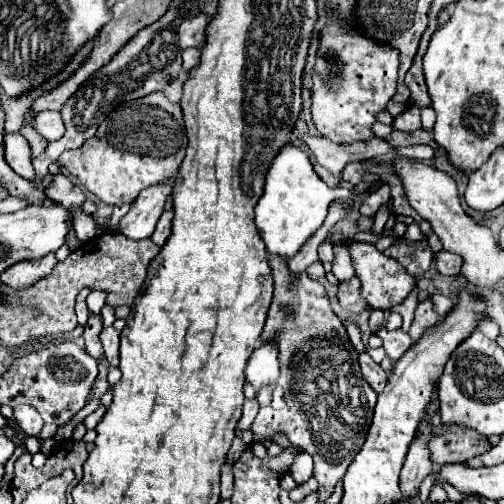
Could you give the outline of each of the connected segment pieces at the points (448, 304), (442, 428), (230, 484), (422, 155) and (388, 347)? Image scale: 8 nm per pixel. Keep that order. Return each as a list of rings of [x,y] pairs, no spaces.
[[[434,294],[431,298],[434,304],[434,310],[438,312],[441,318],[446,316],[446,314],[448,314],[448,312],[452,309],[452,306],[454,306],[453,301],[447,296]]]
[[[434,412],[430,422],[432,422],[432,440],[428,442],[428,450],[432,462],[438,466],[450,462],[466,462],[492,448],[486,436],[480,436],[468,426],[442,424],[440,412]]]
[[[232,464],[222,466],[222,494],[220,498],[230,498],[234,488],[234,478],[232,478]]]
[[[424,144],[424,146],[410,146],[410,148],[402,148],[402,156],[416,158],[416,160],[426,160],[426,158],[434,158],[434,150],[428,144]]]
[[[398,328],[398,330],[390,330],[390,332],[384,336],[384,344],[382,344],[382,348],[384,348],[384,352],[386,352],[386,358],[390,358],[390,360],[400,359],[400,356],[402,356],[410,346],[412,346],[410,336],[408,336],[406,332],[400,332],[400,328]]]

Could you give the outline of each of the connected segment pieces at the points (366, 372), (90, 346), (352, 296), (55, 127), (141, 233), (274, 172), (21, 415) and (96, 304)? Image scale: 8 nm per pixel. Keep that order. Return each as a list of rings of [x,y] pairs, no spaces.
[[[364,352],[358,354],[358,364],[360,364],[360,372],[362,372],[364,380],[370,384],[370,388],[372,388],[374,392],[380,394],[380,392],[384,390],[386,380],[388,380],[386,372],[380,368],[380,364],[376,364],[376,362],[374,362],[368,354],[364,354]]]
[[[90,312],[88,322],[84,326],[84,342],[86,342],[86,352],[90,356],[104,356],[102,348],[100,348],[100,330],[102,330],[102,316],[96,316]]]
[[[356,276],[338,284],[336,298],[338,298],[340,306],[346,312],[352,312],[352,314],[360,314],[360,312],[364,312],[368,308],[366,300],[360,296],[360,280]]]
[[[50,110],[38,112],[34,118],[34,126],[36,126],[38,134],[42,134],[48,142],[58,140],[64,134],[64,122],[62,122],[60,112],[50,112]]]
[[[154,184],[144,188],[144,192],[140,192],[140,196],[134,200],[130,212],[120,220],[120,232],[130,240],[150,238],[170,194],[170,184]]]
[[[288,142],[268,168],[264,192],[254,208],[256,212],[254,222],[268,252],[290,260],[302,248],[302,244],[316,232],[316,228],[320,228],[320,224],[326,218],[330,202],[336,198],[347,198],[351,195],[352,192],[349,189],[330,188],[326,182],[322,182],[316,170],[312,168],[308,154],[298,146],[294,146],[292,142]]]
[[[28,406],[14,408],[14,416],[16,416],[20,428],[26,432],[26,436],[38,436],[40,434],[44,422],[40,420],[40,414],[36,412],[36,408],[28,408]]]
[[[90,292],[86,302],[88,302],[88,308],[98,314],[100,308],[106,304],[106,292]]]

